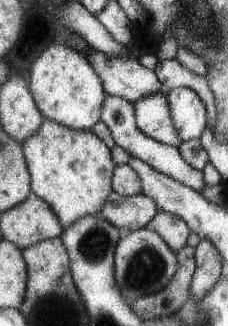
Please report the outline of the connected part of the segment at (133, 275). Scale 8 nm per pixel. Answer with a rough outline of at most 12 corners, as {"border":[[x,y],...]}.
{"border":[[148,228],[122,234],[114,279],[129,303],[172,281],[177,253]]}

